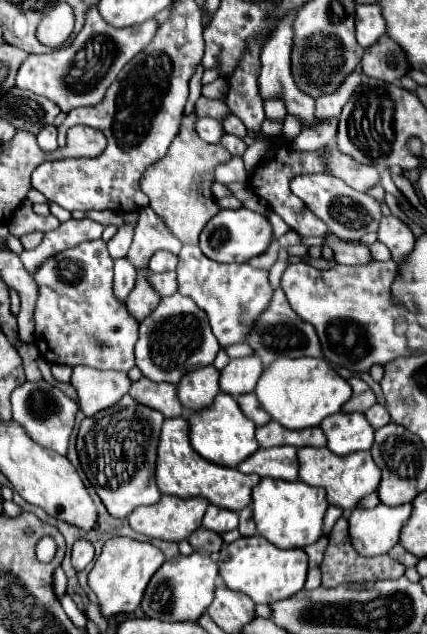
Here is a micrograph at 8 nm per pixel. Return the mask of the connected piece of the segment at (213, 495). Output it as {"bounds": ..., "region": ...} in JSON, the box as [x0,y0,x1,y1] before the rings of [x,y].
{"bounds":[155,416,259,510],"region":[[[185,416],[167,418],[161,430],[161,440],[157,448],[157,468],[155,468],[157,486],[163,494],[179,496],[179,498],[191,498],[191,496],[203,496],[211,504],[229,508],[229,510],[243,510],[251,504],[251,490],[259,484],[257,474],[243,474],[235,468],[217,466],[205,458],[201,458],[191,442],[189,442],[189,422]]]}

